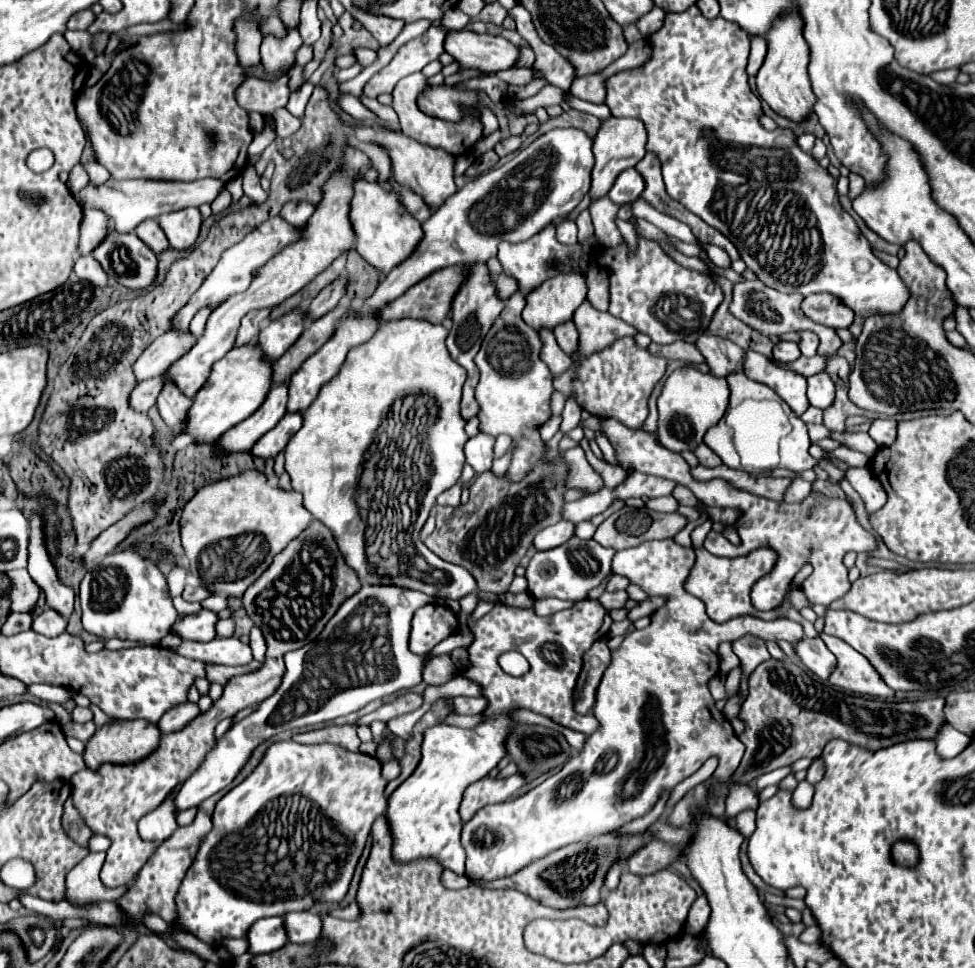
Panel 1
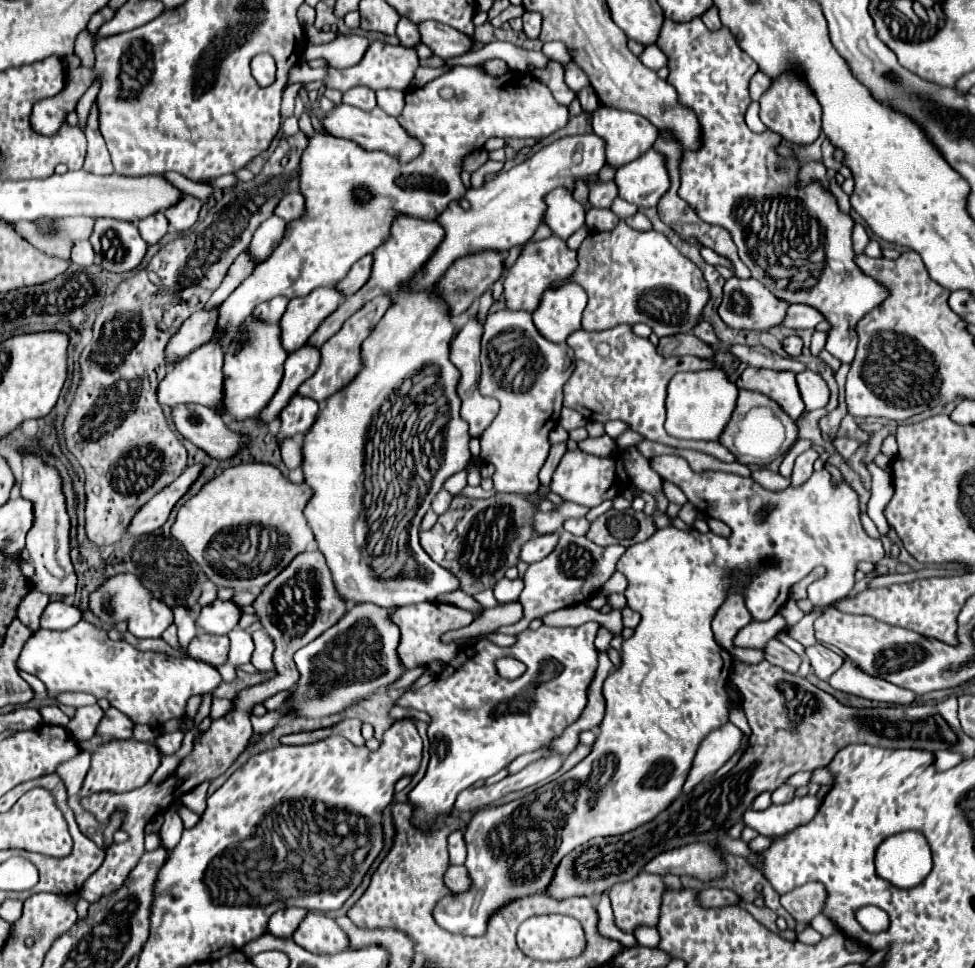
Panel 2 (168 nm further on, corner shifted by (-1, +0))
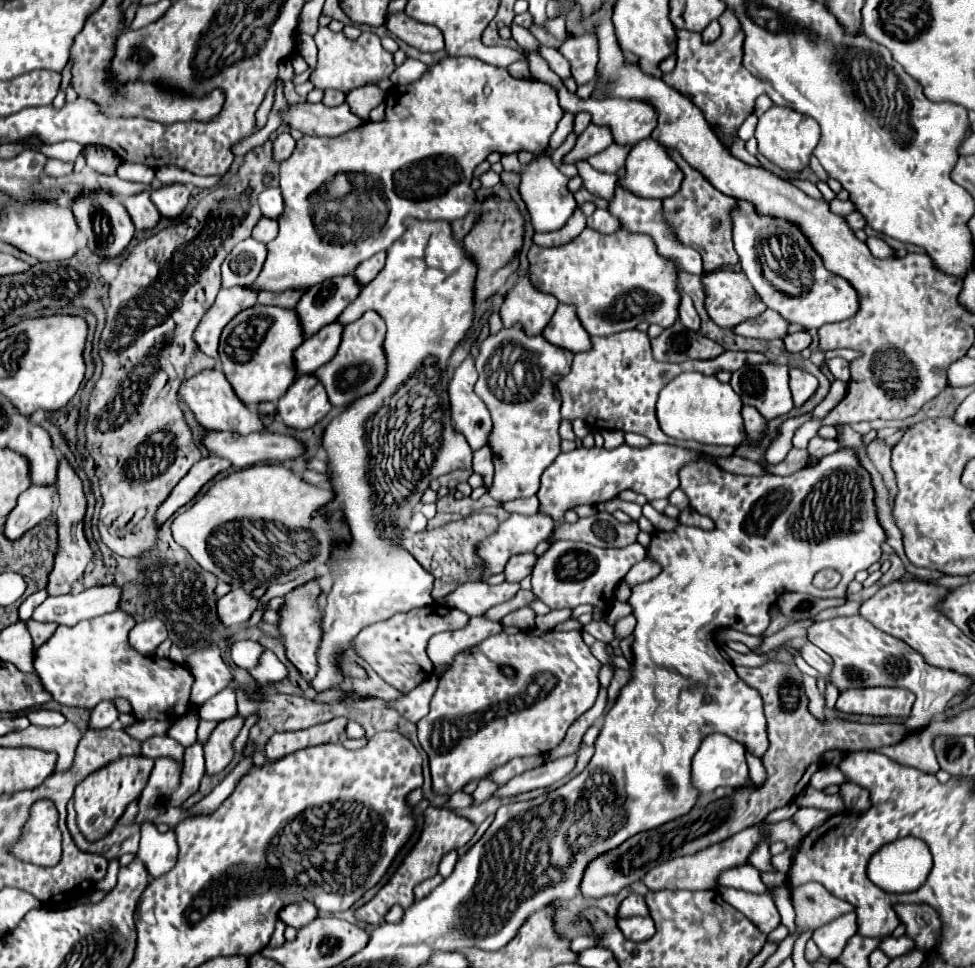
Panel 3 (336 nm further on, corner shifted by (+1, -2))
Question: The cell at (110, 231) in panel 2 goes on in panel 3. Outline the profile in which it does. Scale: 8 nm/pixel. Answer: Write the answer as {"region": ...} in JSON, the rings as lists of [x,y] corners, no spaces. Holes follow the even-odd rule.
{"region":[[[98,191],[94,195],[84,195],[84,197],[74,201],[72,213],[76,217],[76,223],[78,223],[80,231],[86,237],[86,243],[88,243],[90,251],[96,253],[100,259],[114,259],[120,253],[124,253],[128,249],[134,233],[136,233],[128,211],[120,203],[120,199],[116,195],[112,195],[112,193]]]}

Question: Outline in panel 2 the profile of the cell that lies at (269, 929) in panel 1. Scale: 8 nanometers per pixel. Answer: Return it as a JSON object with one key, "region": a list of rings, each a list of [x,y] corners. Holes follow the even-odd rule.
{"region":[[[288,907],[282,909],[278,913],[274,913],[274,917],[270,917],[268,923],[268,931],[272,935],[278,937],[292,937],[292,933],[298,929],[298,925],[304,921],[308,909],[300,909],[300,907]]]}

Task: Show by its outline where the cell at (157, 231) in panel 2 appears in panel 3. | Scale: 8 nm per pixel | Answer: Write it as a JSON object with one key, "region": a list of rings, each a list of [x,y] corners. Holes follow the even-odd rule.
{"region":[[[146,191],[136,195],[136,197],[126,197],[124,207],[132,215],[132,221],[134,221],[138,231],[154,229],[160,221],[160,213],[158,213],[156,205],[152,205],[150,193],[146,193]]]}

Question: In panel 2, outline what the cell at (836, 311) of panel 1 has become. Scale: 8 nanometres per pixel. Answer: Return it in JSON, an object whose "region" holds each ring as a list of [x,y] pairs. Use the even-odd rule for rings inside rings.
{"region":[[[790,305],[786,311],[786,317],[782,325],[778,327],[788,327],[788,329],[814,329],[820,321],[824,321],[822,313],[808,305]]]}

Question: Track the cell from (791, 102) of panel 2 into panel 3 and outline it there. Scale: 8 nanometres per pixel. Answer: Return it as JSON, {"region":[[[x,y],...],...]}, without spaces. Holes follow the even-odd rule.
{"region":[[[774,105],[758,119],[756,139],[758,139],[758,151],[764,157],[768,157],[772,163],[776,163],[784,171],[802,171],[808,165],[814,147],[818,145],[820,127],[816,119],[812,117],[800,115],[798,111],[792,111],[790,107]]]}

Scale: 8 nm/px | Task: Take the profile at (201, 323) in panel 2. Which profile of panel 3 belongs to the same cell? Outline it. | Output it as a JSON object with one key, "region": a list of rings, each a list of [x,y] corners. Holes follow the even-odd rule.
{"region":[[[232,287],[232,289],[220,289],[214,305],[204,313],[202,321],[198,323],[192,339],[196,347],[210,355],[218,357],[218,341],[222,329],[244,309],[252,307],[256,303],[256,293],[248,291],[246,287]]]}

